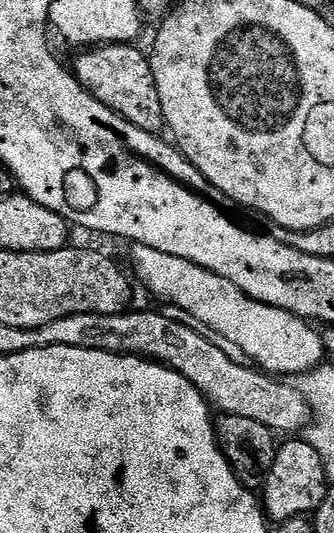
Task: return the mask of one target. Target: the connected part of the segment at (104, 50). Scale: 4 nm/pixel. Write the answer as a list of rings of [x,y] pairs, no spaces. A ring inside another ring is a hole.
[[[103,43],[97,47],[77,52],[72,70],[82,82],[82,88],[96,101],[100,101],[112,113],[124,117],[136,129],[144,129],[153,135],[162,135],[167,130],[164,105],[160,105],[160,93],[156,93],[156,77],[152,73],[150,56],[138,45],[128,43]]]

